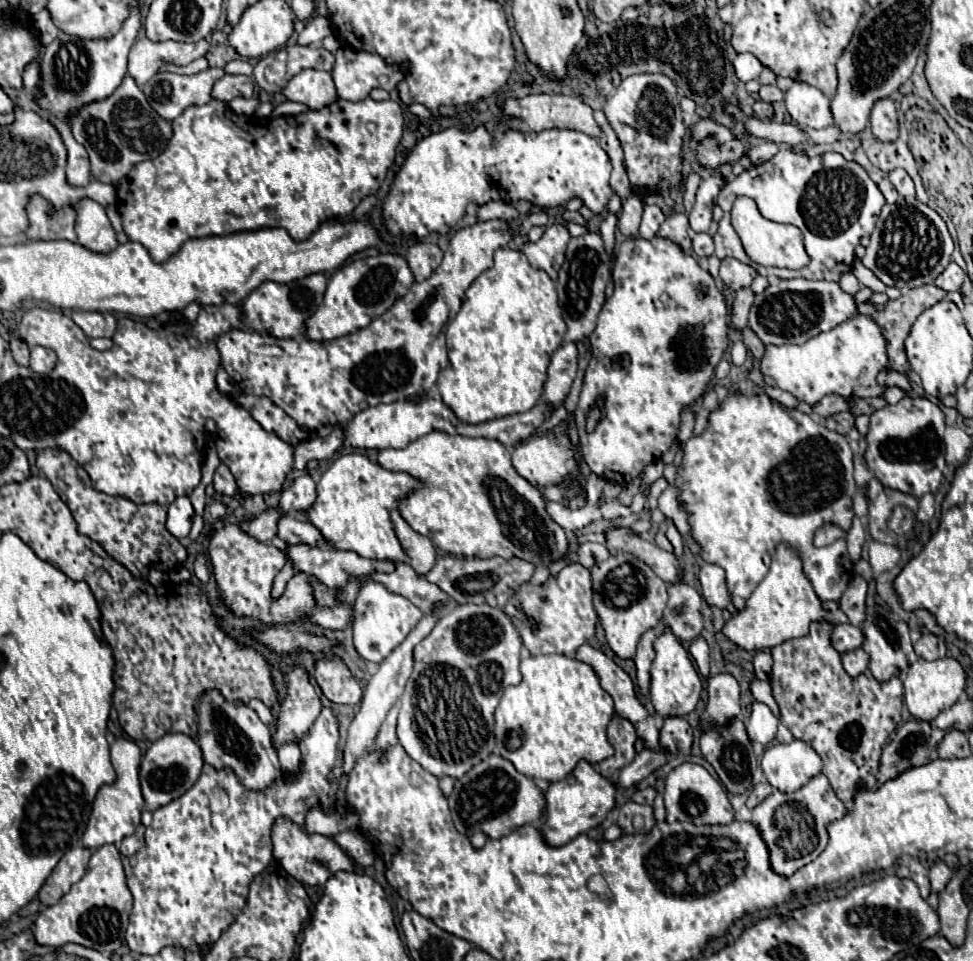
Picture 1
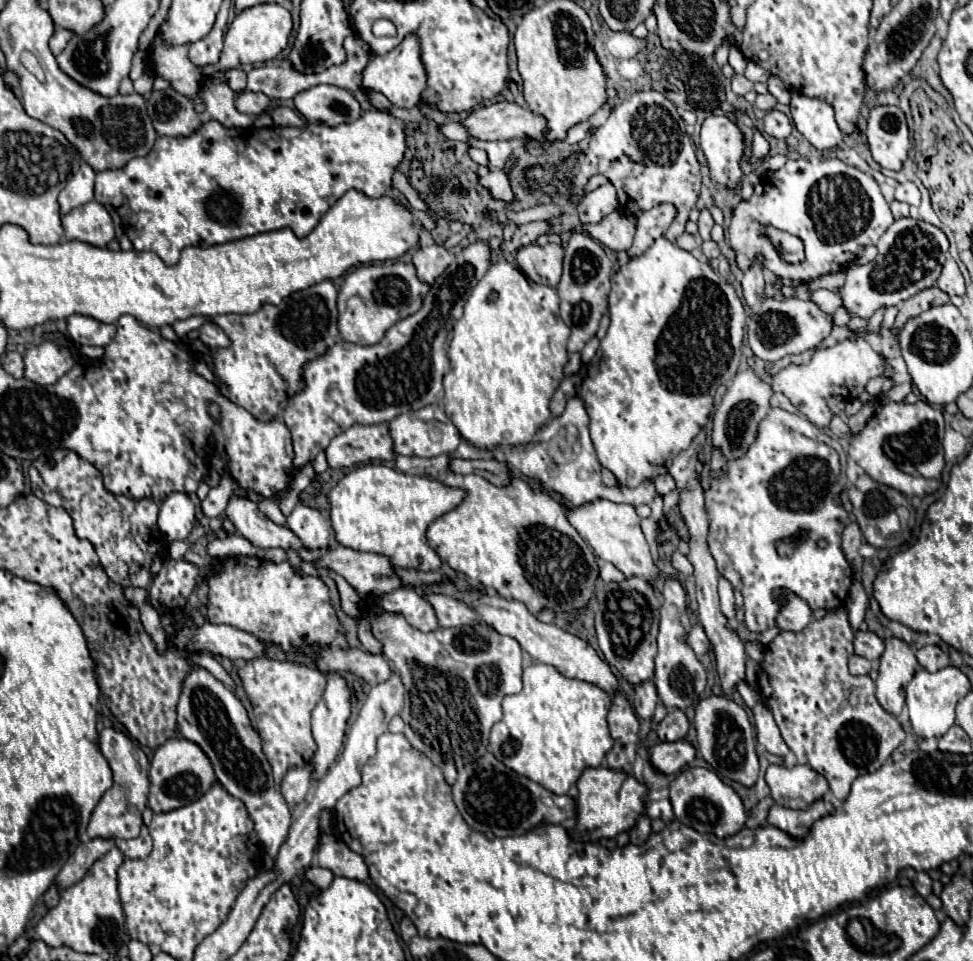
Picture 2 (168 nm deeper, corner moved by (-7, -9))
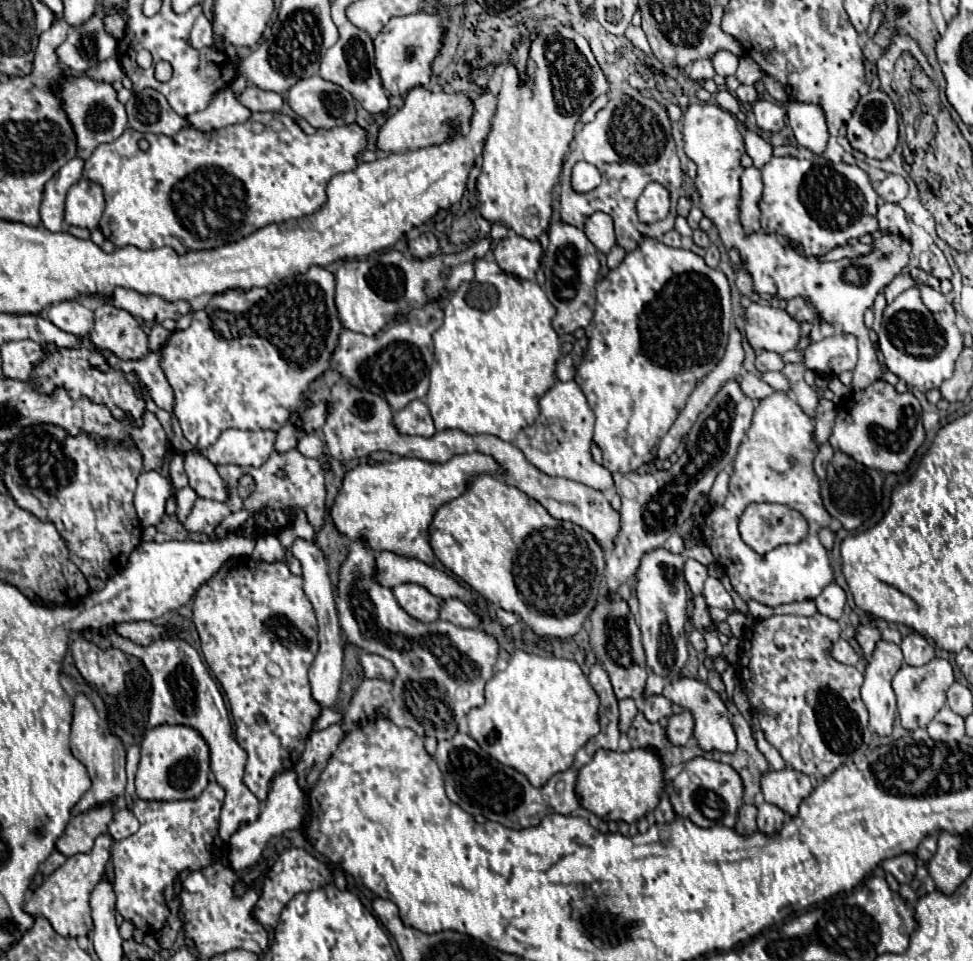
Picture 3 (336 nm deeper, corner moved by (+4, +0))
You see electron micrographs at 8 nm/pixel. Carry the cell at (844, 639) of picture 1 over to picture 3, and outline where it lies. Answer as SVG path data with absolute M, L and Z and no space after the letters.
M859 625L855 629L855 639L859 643L859 647L863 649L863 655L869 657L873 651L875 651L875 645L877 641L881 641L881 633L877 627L871 627L871 625Z

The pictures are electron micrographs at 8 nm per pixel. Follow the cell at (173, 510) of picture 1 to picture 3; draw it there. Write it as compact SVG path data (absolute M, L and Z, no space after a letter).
M143 471L137 477L133 503L143 527L157 525L165 517L165 501L171 491L171 481L159 471Z

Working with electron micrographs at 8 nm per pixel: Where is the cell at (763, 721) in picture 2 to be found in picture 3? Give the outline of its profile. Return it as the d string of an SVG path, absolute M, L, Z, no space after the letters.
M761 729L755 731L755 739L757 739L757 747L761 747L761 753L767 757L771 769L779 771L779 769L785 769L785 767L787 767L787 763L785 763L785 761L781 759L781 755L779 755L779 751L777 751L771 743L765 743L765 737L761 735Z

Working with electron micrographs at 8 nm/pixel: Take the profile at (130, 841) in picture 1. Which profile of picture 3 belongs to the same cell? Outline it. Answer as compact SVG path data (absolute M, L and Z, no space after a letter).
M119 805L119 809L113 815L113 821L109 823L109 835L115 841L119 841L119 839L133 835L137 831L137 827L139 827L139 821L135 819L135 815L125 805Z

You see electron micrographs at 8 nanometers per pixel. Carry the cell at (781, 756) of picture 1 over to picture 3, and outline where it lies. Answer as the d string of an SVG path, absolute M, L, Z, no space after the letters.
M793 769L767 771L761 777L761 789L767 803L777 805L781 811L785 811L791 817L797 815L801 799L805 799L813 791L809 777Z

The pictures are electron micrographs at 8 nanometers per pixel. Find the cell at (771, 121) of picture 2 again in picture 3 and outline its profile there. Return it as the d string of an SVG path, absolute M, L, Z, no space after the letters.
M757 99L753 103L753 113L755 113L759 129L769 133L779 133L785 127L787 103L771 103L771 101Z

